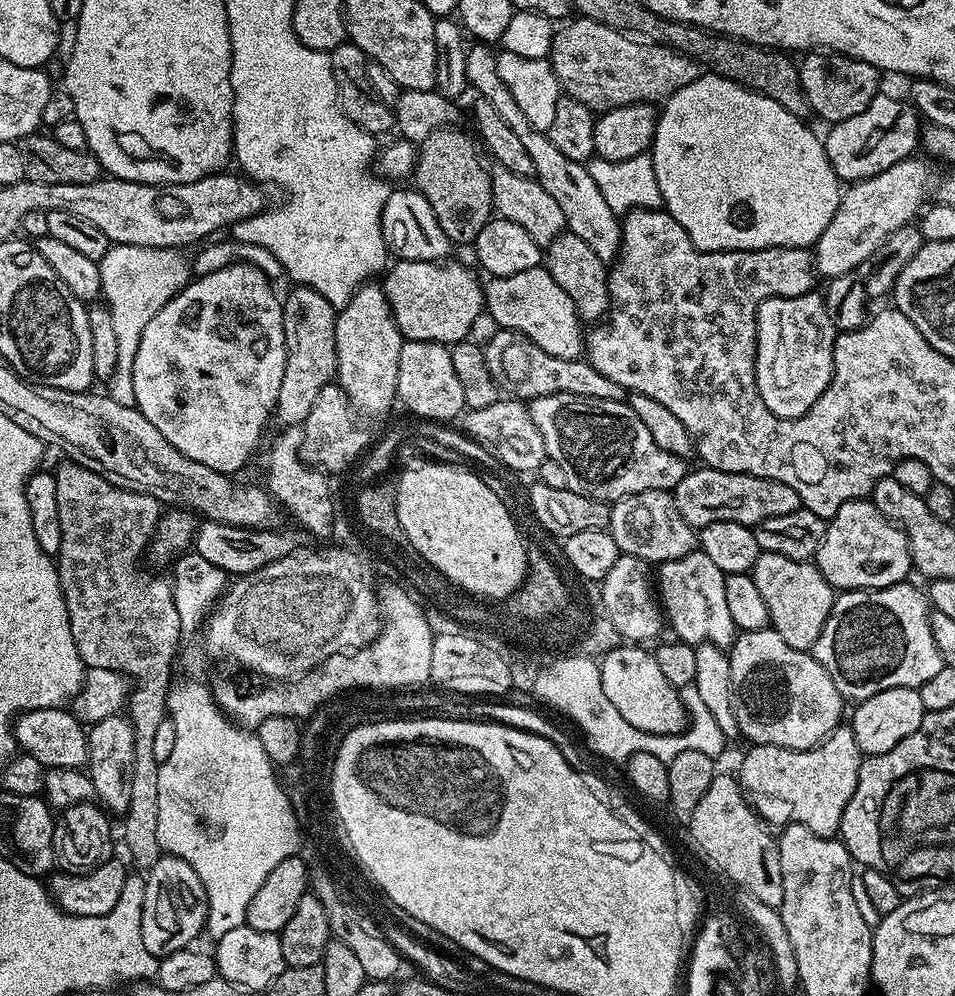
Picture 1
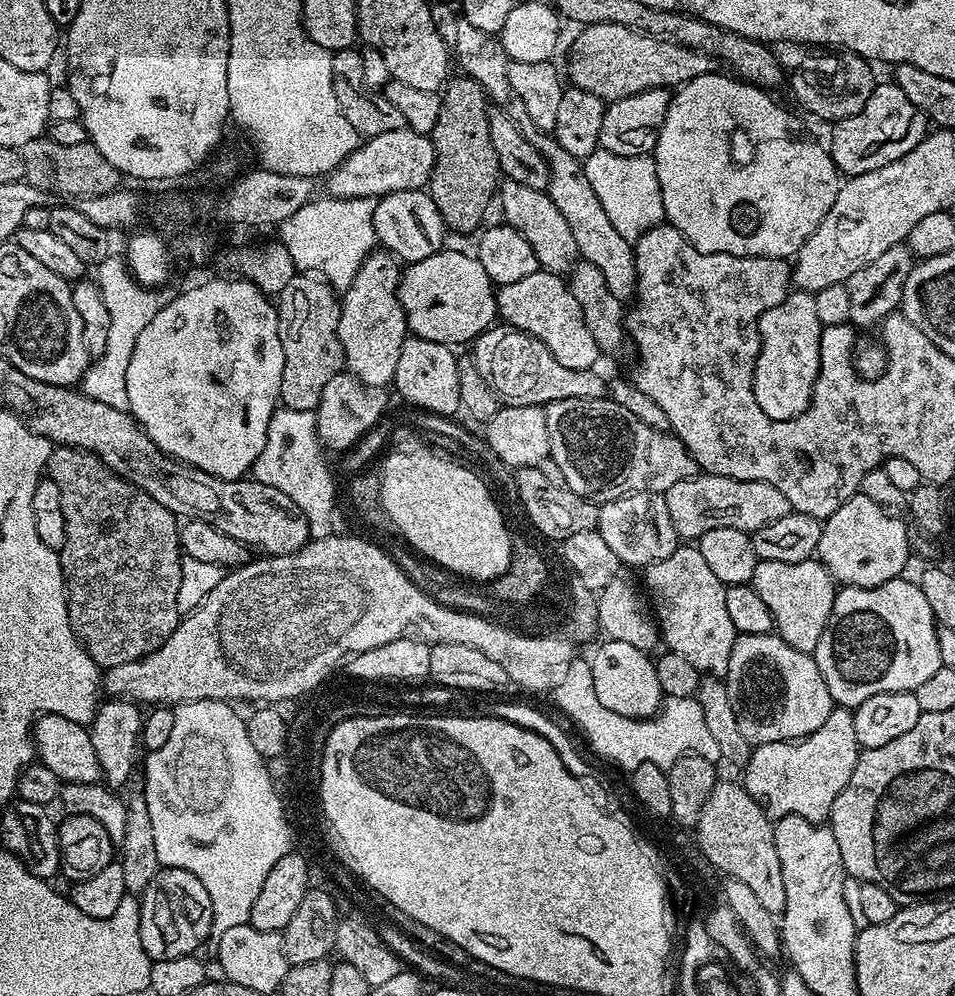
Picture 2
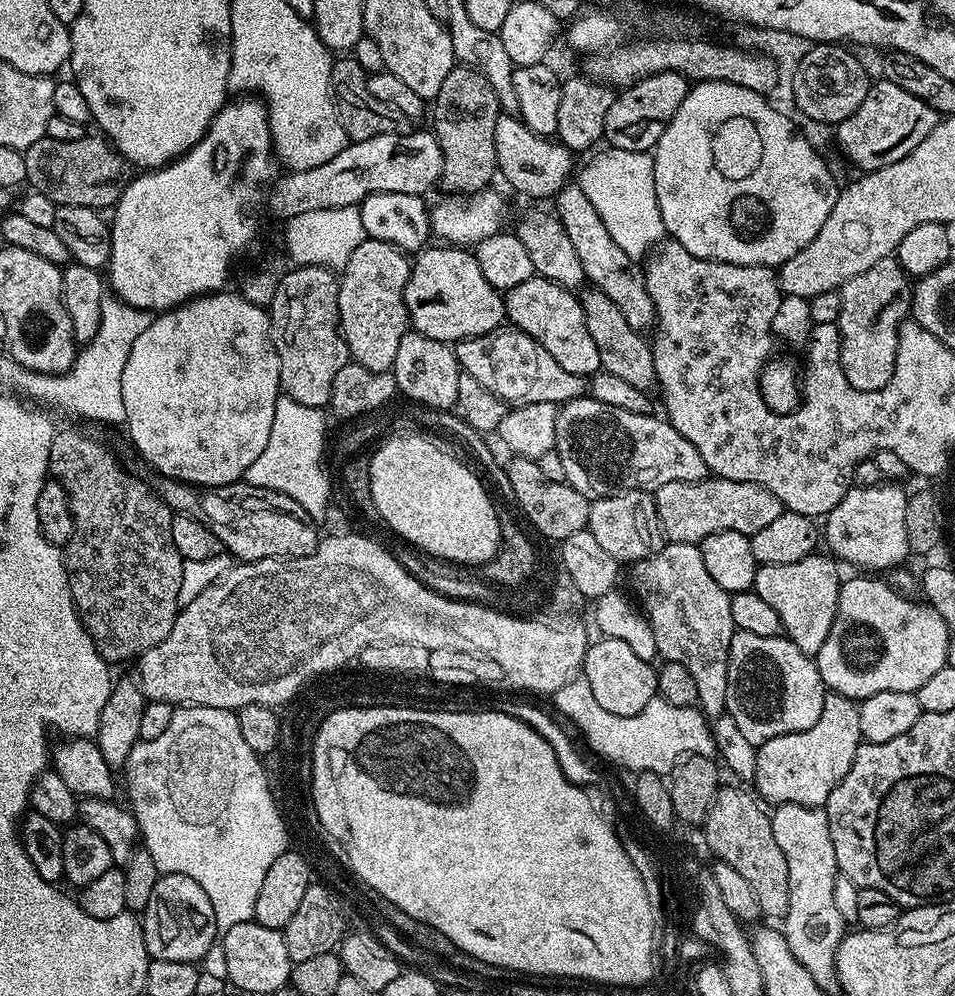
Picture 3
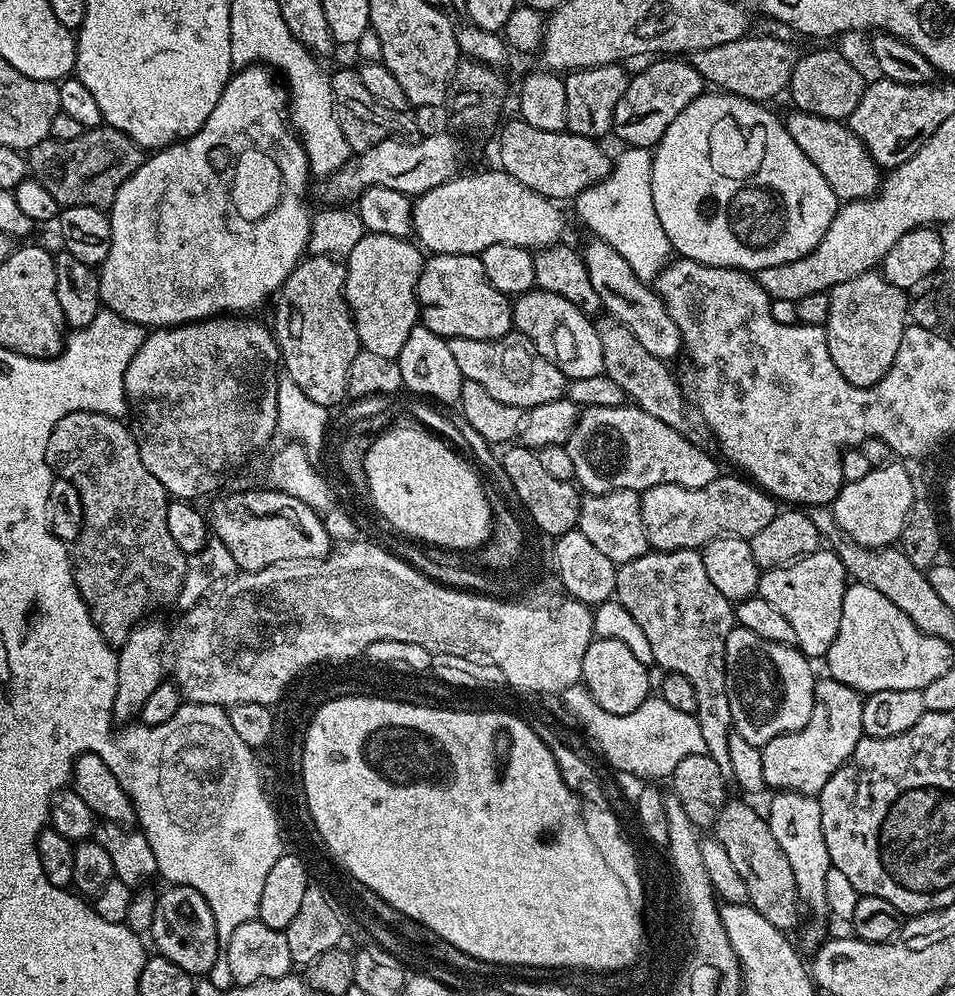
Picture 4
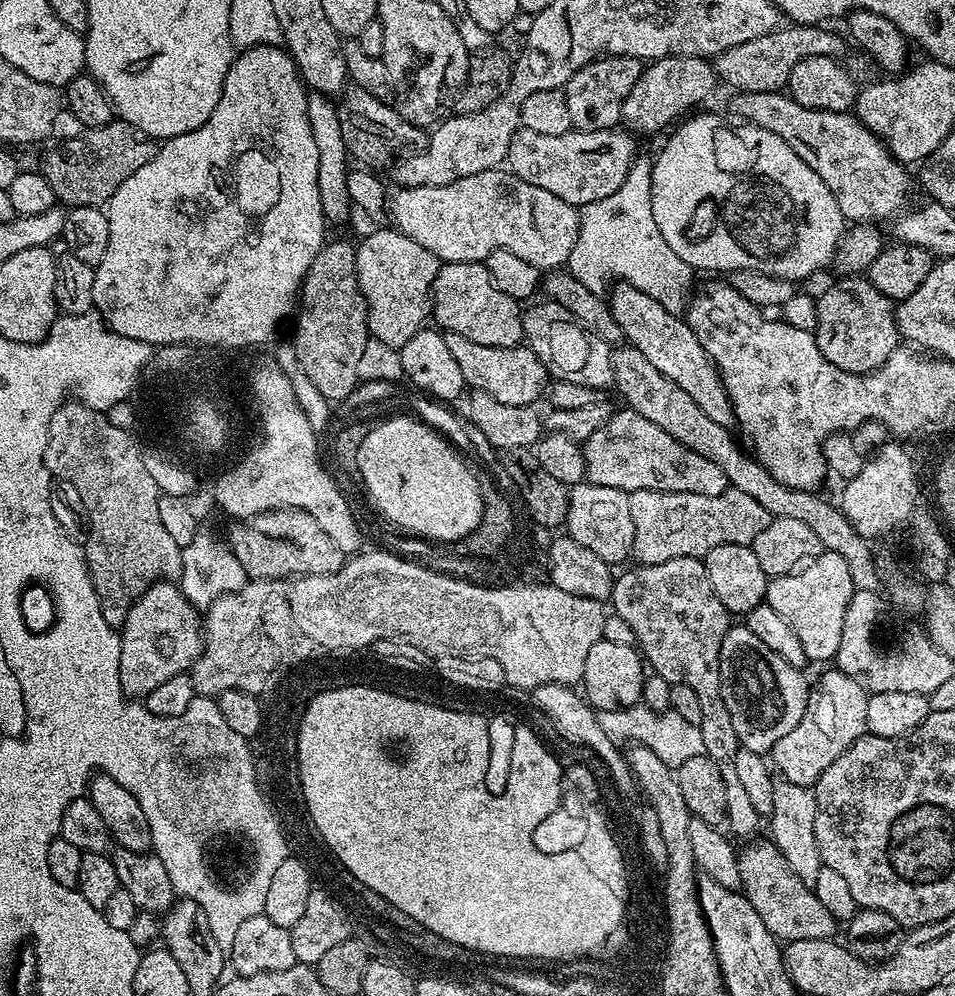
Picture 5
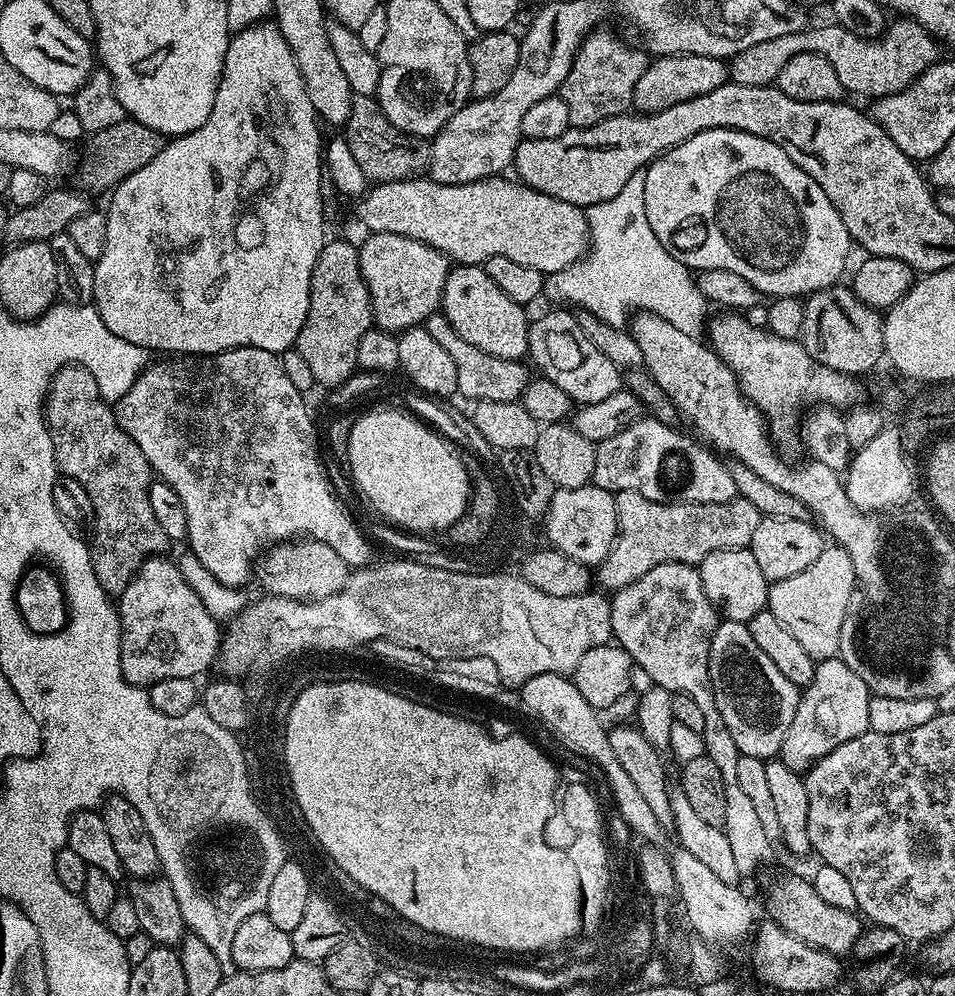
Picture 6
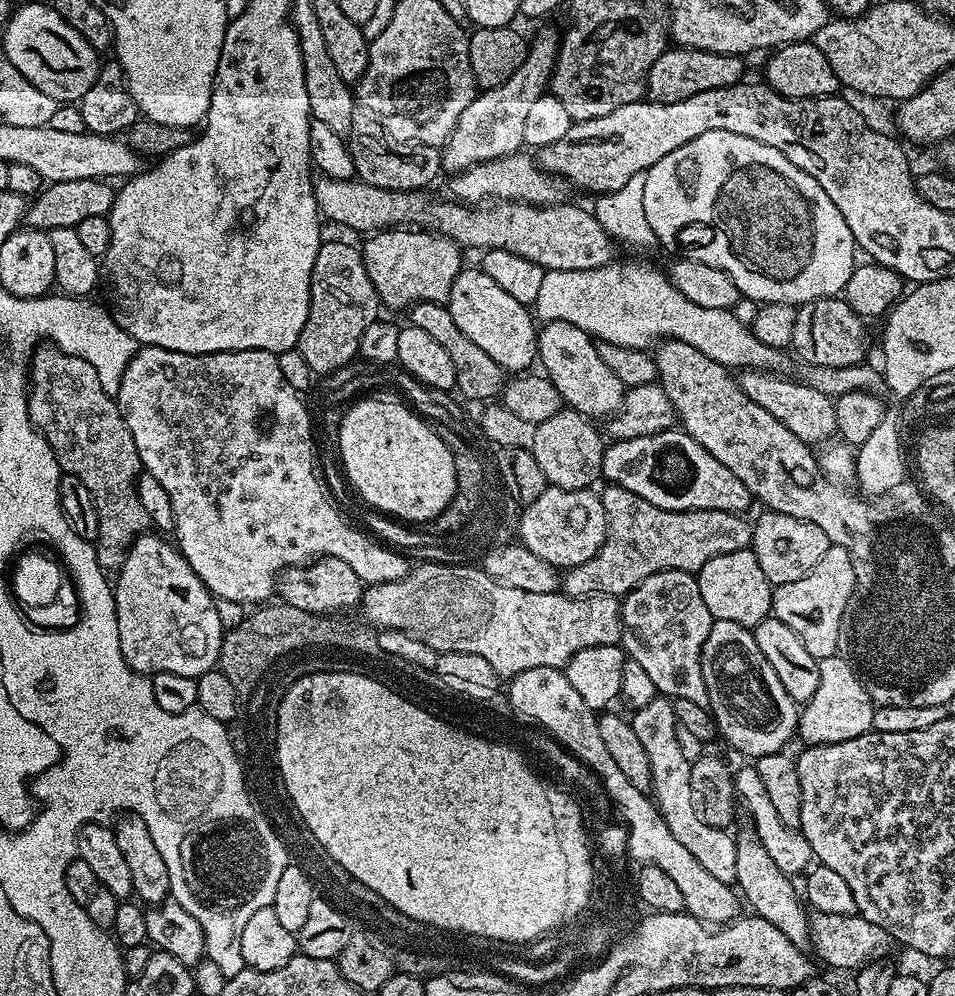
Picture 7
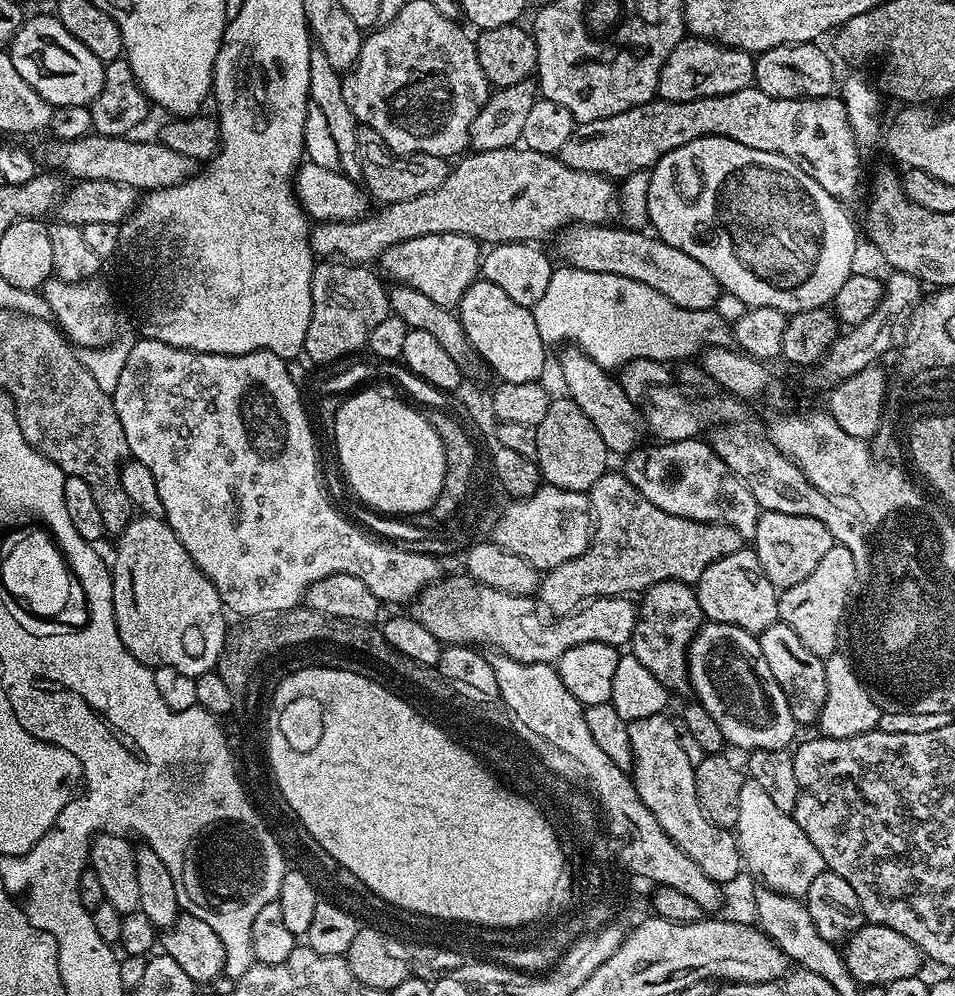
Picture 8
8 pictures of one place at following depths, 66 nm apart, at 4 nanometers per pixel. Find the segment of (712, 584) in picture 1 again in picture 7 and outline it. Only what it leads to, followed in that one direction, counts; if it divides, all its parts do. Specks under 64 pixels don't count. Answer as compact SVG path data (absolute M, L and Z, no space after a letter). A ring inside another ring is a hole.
M662 570L658 574L650 574L650 578L646 578L642 583L634 590L630 590L620 600L620 614L624 617L624 634L622 637L622 647L626 653L628 660L633 660L642 666L642 669L649 672L649 676L654 686L659 692L659 695L669 698L675 698L681 700L687 698L689 702L698 702L702 705L707 705L708 691L706 690L706 678L702 678L702 650L704 649L704 643L706 638L710 634L712 625L714 623L710 610L706 610L706 602L702 602L702 590L698 590L698 582L695 575L690 572L683 572L682 570ZM744 826L741 832L735 833L735 837L738 850L738 874L735 887L742 893L747 907L749 904L752 907L749 909L755 915L766 918L766 922L778 926L778 930L782 930L782 934L786 934L786 938L790 938L794 946L807 949L810 944L810 916L809 913L804 913L806 904L801 893L799 891L796 893L796 888L792 885L795 884L793 877L778 870L778 866L774 866L774 858L766 854L766 846L762 846L758 834L752 827Z

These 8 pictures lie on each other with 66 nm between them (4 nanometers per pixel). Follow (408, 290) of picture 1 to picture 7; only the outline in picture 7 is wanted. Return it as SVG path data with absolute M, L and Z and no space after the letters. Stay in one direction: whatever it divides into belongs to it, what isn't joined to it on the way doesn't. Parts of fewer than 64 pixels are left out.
M461 267L458 278L454 280L454 286L450 286L447 308L450 310L450 318L458 325L458 330L474 342L481 350L486 350L490 358L505 373L520 374L531 364L537 363L536 337L538 335L538 324L530 311L529 305L517 302L502 286L497 286L486 274L483 267L468 268Z

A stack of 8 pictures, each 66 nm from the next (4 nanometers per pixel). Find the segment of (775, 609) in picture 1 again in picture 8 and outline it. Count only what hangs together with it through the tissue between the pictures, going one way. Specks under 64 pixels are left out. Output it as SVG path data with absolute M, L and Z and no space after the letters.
M833 542L830 550L826 550L822 562L814 566L814 571L807 578L802 578L802 582L779 593L779 623L790 626L790 630L794 630L798 638L802 638L802 643L806 650L810 650L810 654L827 658L838 650L840 624L850 607L850 597L856 587L857 569L858 563L854 560L854 554L850 554L846 546Z

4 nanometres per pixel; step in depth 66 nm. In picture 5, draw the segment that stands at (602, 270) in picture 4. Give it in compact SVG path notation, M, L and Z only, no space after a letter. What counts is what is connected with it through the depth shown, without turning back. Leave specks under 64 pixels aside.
M616 282L611 288L612 317L614 322L618 322L618 326L622 326L625 341L631 347L642 350L646 362L650 362L659 373L670 378L670 382L686 390L686 394L690 394L690 398L698 402L706 418L725 426L731 425L734 420L732 403L724 388L720 371L716 369L716 364L706 354L706 350L702 350L702 342L698 342L694 330L690 330L687 319L666 310L662 302L654 302L650 294L642 294L642 290L634 286Z

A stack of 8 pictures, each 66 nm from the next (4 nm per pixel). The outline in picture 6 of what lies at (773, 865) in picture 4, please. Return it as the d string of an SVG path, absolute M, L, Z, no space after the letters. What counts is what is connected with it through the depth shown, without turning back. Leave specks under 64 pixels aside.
M784 876L769 890L767 915L786 934L794 934L794 938L837 958L844 958L855 949L862 931L861 917L855 911L830 905L818 896L811 879L800 876Z

